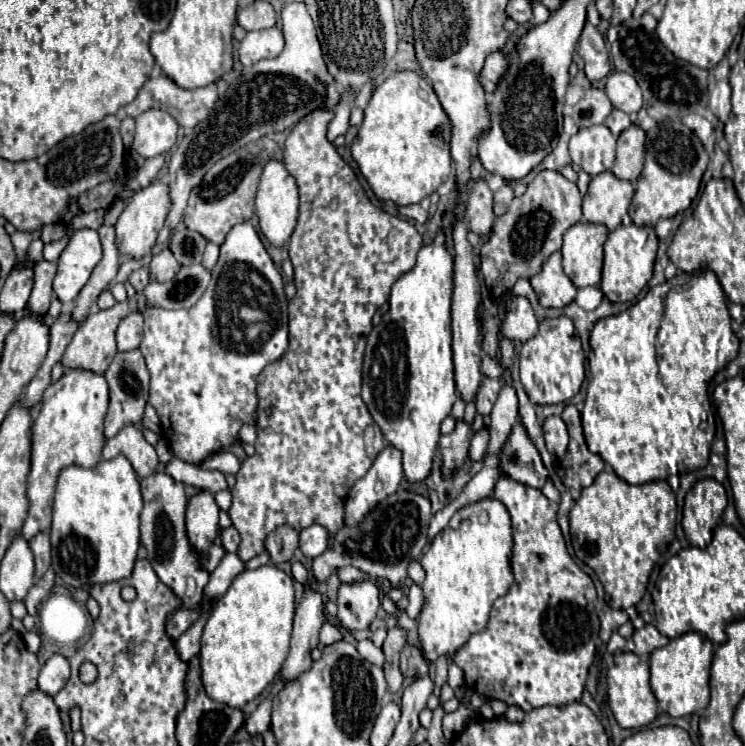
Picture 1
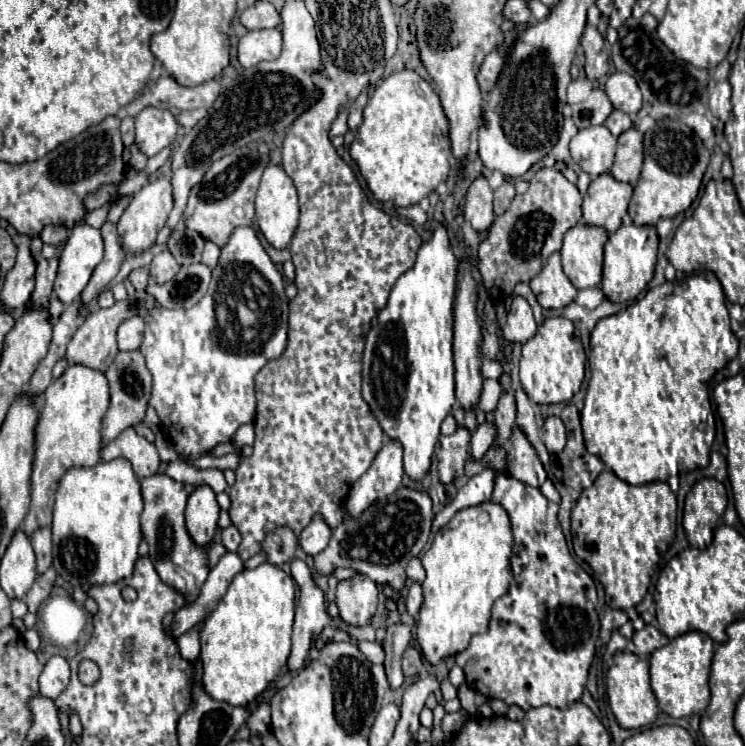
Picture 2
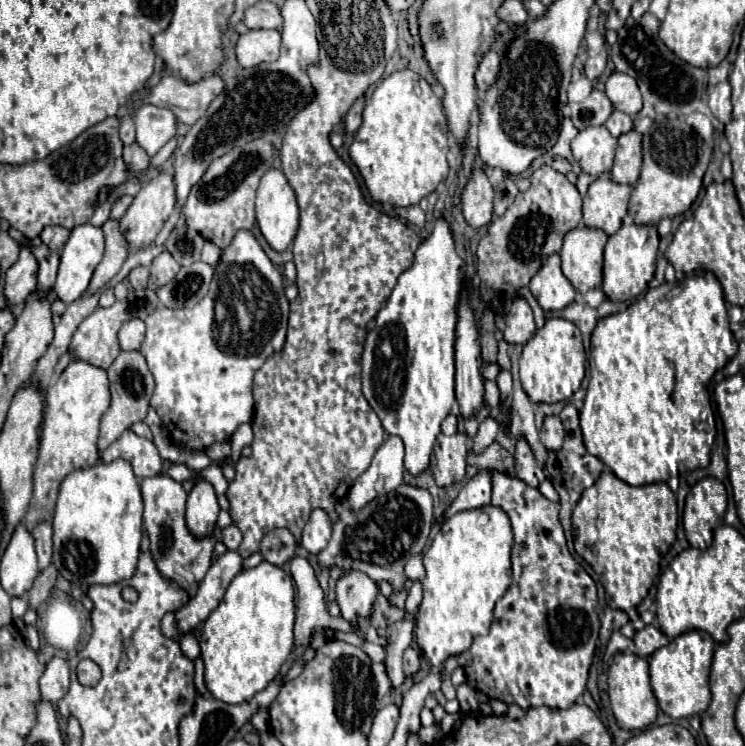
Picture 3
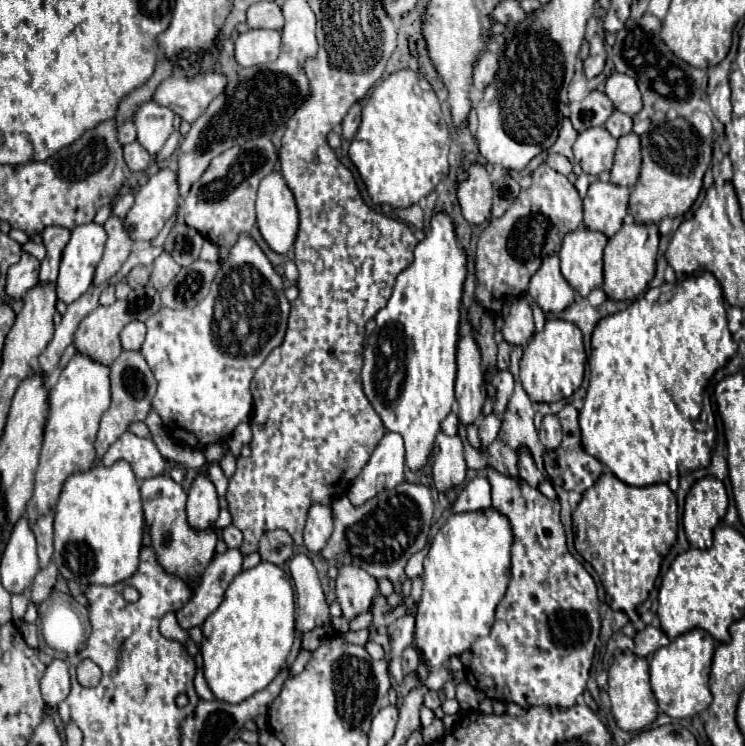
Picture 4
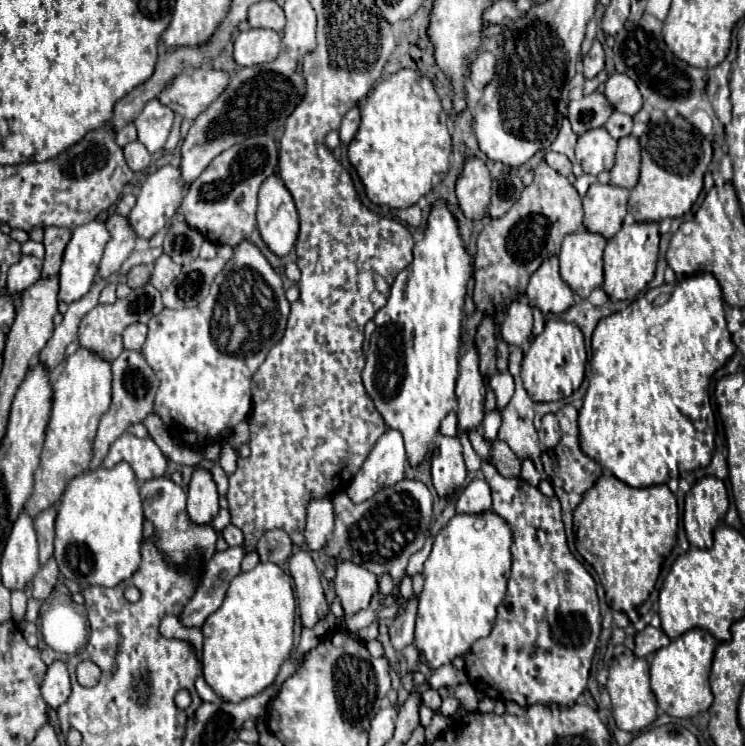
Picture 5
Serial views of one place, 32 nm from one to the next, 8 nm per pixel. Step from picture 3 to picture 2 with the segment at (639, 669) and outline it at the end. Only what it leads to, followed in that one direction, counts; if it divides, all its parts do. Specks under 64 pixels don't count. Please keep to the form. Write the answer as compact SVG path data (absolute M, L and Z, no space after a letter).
M616 652L614 654L614 666L608 670L606 676L608 686L608 702L610 708L622 728L636 730L652 724L658 716L658 702L650 688L650 676L648 676L648 660L640 658L632 652Z

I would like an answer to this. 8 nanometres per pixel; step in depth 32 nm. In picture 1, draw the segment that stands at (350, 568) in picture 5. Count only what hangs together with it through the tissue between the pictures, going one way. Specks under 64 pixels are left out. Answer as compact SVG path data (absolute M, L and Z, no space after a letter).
M368 580L362 584L342 584L338 590L338 622L346 632L366 630L376 618L380 606L376 582Z

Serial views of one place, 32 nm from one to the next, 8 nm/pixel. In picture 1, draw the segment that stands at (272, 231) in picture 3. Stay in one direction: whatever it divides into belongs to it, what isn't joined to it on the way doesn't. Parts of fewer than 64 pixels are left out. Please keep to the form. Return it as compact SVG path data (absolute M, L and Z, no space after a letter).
M268 160L262 170L262 178L256 192L256 214L262 234L274 244L284 246L294 232L296 216L298 216L298 186L294 176L286 170L282 160Z

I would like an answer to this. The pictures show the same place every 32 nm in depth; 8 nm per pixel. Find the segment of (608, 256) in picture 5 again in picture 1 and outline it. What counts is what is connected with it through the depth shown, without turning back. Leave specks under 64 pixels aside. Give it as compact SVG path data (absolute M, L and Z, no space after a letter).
M618 226L604 242L604 268L600 290L610 302L632 302L652 278L658 238L650 226Z

